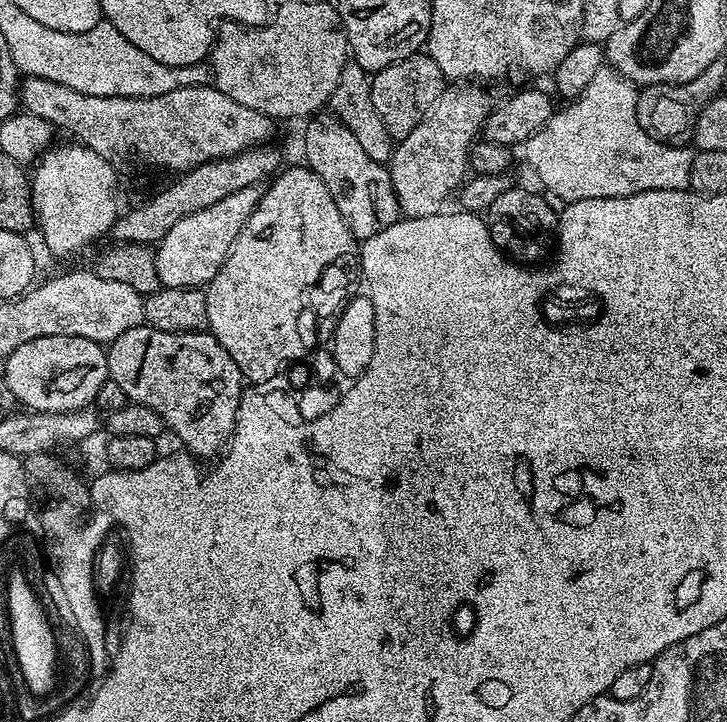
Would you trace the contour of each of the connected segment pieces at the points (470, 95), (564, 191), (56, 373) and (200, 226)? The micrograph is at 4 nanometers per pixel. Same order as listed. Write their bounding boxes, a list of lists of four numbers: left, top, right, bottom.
[[388,82,490,218],[522,75,695,202],[3,336,108,412],[155,184,262,289]]

